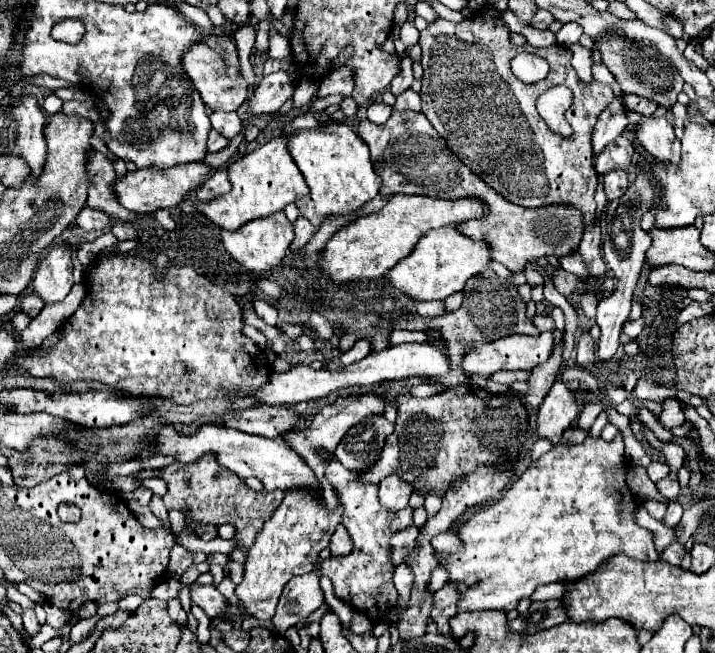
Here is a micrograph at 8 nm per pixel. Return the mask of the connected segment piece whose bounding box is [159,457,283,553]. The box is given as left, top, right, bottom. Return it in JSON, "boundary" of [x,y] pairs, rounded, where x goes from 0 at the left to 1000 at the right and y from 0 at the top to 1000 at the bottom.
{"boundary":[[[281,700],[278,706],[267,712],[250,712],[250,706],[222,718],[222,730],[234,740],[234,758],[228,761],[231,776],[250,779],[264,792],[262,813],[270,819],[270,804],[303,804],[303,801],[323,801],[329,807],[326,828],[334,832],[334,841],[340,847],[348,844],[348,838],[357,832],[357,822],[368,813],[368,804],[373,792],[387,779],[387,773],[396,764],[396,752],[379,752],[379,761],[365,761],[368,755],[359,755],[348,749],[340,734],[329,730],[329,724],[312,718],[303,712],[301,700]]]}

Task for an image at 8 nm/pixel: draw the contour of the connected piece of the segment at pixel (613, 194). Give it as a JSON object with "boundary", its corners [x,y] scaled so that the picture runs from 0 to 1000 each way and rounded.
{"boundary":[[[855,259],[843,268],[843,286],[852,308],[869,302],[877,289],[877,265],[871,259]]]}

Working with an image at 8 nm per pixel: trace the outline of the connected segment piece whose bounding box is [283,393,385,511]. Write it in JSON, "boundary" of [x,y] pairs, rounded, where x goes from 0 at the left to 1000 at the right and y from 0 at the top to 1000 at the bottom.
{"boundary":[[[499,602],[499,605],[477,605],[471,608],[466,617],[455,620],[435,645],[435,651],[429,657],[421,657],[421,660],[404,660],[404,663],[396,663],[396,672],[401,675],[401,681],[418,697],[424,700],[424,706],[438,718],[438,724],[443,727],[443,734],[449,740],[452,749],[452,761],[457,770],[457,776],[463,783],[469,781],[473,773],[473,763],[466,750],[466,746],[455,734],[455,718],[460,712],[463,703],[455,703],[452,697],[463,700],[469,685],[474,681],[474,675],[480,672],[480,666],[485,663],[485,657],[491,657],[491,651],[499,651],[508,639],[519,636],[519,632],[536,632],[538,620],[536,614],[524,605],[524,602]]]}

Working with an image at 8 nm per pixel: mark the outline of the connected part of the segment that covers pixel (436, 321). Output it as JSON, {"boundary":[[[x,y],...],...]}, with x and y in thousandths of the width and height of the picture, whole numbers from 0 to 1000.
{"boundary":[[[681,412],[664,424],[659,424],[650,436],[650,455],[648,467],[625,482],[617,485],[589,485],[578,482],[578,498],[580,507],[597,507],[608,504],[622,513],[625,531],[629,542],[631,568],[617,577],[606,577],[606,583],[615,583],[624,594],[636,593],[653,587],[653,577],[645,565],[648,550],[648,534],[662,525],[684,525],[698,516],[720,513],[720,510],[734,510],[734,513],[754,513],[757,507],[745,498],[745,492],[737,482],[737,464],[726,455],[723,443],[706,430],[701,430],[690,412]]]}

